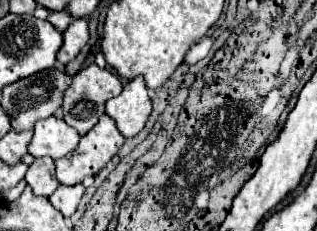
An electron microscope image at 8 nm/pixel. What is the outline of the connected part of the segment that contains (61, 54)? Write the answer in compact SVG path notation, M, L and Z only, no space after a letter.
M72 19L68 29L62 33L62 37L64 37L64 43L62 43L60 51L56 53L56 59L66 65L88 43L88 21L86 19Z

